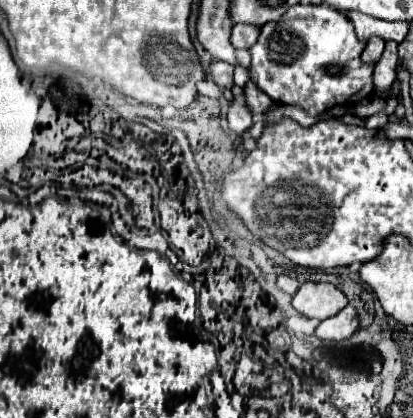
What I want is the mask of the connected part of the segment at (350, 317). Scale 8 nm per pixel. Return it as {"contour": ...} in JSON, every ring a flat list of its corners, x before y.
{"contour":[[347,306,339,314,323,320,317,326,315,334,321,340,345,340,345,338,351,338,357,330,359,330,357,310,353,306]]}

